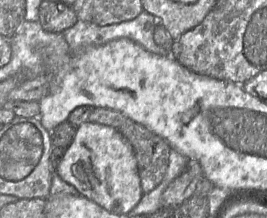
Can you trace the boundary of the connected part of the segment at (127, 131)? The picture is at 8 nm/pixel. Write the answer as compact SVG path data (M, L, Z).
M93 108L89 115L89 121L111 126L128 140L136 156L141 188L144 194L149 193L162 182L169 166L170 154L172 151L172 147L166 140L123 113L110 108Z

